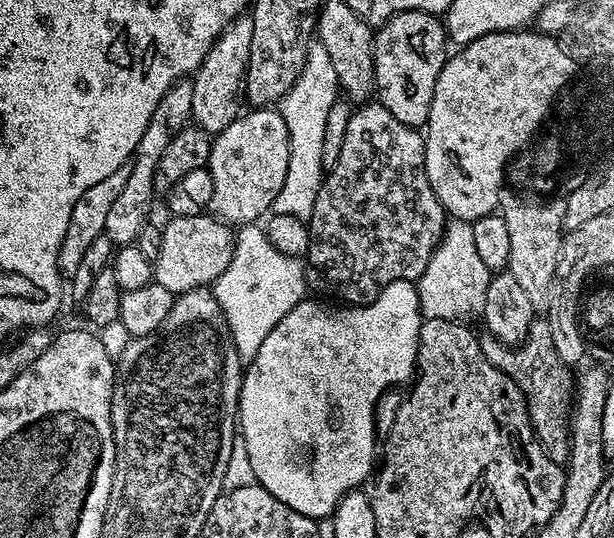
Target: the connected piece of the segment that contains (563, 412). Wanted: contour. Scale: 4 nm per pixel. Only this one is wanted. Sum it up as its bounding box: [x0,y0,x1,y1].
[479,319,577,466]

